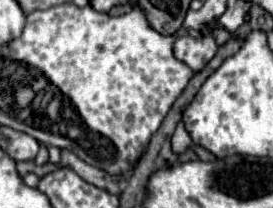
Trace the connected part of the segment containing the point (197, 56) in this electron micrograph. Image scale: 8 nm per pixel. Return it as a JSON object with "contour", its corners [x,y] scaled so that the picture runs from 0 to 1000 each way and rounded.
{"contour":[[[755,168],[747,188],[696,188],[674,178],[674,207],[659,188],[637,197],[637,274],[667,303],[681,303],[711,351],[733,351],[762,293],[777,293],[791,264],[791,207],[777,168]]]}

